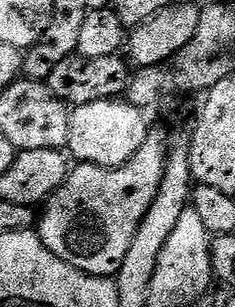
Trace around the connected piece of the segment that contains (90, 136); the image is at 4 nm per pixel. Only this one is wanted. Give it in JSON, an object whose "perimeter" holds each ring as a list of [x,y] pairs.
{"perimeter":[[[119,98],[76,106],[71,110],[66,149],[76,163],[92,162],[98,166],[125,164],[137,152],[137,148],[145,144],[149,132],[153,129],[153,122],[147,119],[147,114],[144,107]]]}

